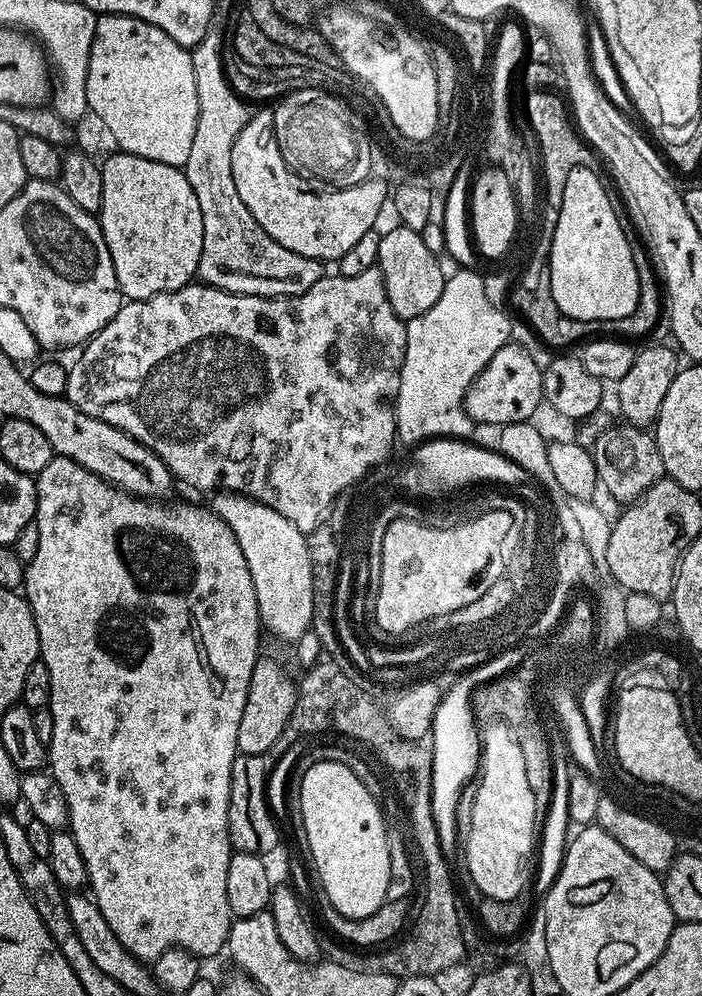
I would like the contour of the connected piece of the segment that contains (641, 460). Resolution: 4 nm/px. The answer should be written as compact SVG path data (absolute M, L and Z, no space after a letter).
M620 422L617 428L608 428L596 440L596 445L591 445L590 451L594 458L596 467L596 478L601 489L604 488L620 503L620 506L633 504L650 486L654 486L658 481L665 479L664 467L662 466L662 454L658 454L656 437L651 431L635 428L633 424Z

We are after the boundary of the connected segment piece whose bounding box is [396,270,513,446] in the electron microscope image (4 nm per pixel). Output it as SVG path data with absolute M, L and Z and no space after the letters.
M456 270L444 281L442 298L414 321L414 350L404 356L400 371L400 385L396 399L396 434L401 441L419 445L421 442L437 438L468 438L474 425L464 409L464 399L468 387L478 378L478 374L502 350L502 346L513 339L509 313L503 308L488 304L483 286L484 276L476 270Z

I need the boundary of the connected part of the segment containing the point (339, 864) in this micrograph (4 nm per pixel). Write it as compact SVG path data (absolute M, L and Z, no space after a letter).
M318 761L316 765L308 765L305 776L301 780L301 820L304 836L308 839L308 852L312 855L312 864L320 875L320 884L324 887L327 903L333 904L342 914L351 920L361 920L388 899L390 886L391 862L390 848L384 829L384 816L379 804L370 798L370 790L358 782L358 774L350 770L344 762Z

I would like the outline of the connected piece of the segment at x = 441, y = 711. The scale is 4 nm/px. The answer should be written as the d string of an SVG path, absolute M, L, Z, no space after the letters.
M519 647L508 648L496 655L489 655L483 664L461 672L449 688L443 689L440 701L436 704L436 712L430 723L430 749L433 758L432 778L432 813L438 830L441 850L446 853L452 847L452 823L455 822L455 807L462 799L463 788L468 779L475 777L480 763L482 736L476 732L478 717L472 707L472 695L484 684L497 680L513 672L523 658Z

